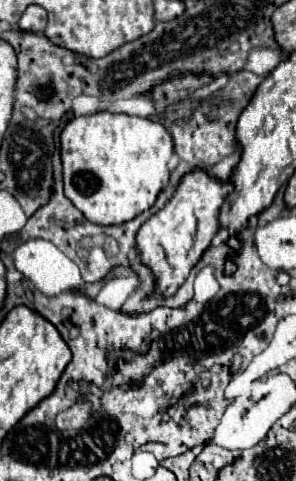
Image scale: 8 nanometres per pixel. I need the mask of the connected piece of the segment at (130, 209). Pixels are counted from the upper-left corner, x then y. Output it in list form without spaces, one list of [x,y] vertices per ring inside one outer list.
[[[96,112],[70,120],[62,130],[64,192],[94,224],[124,224],[152,208],[170,180],[168,162],[174,156],[170,132],[148,118]]]

